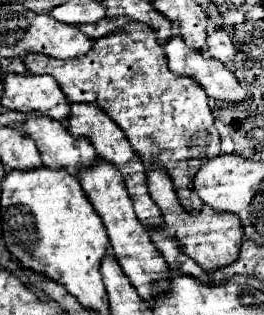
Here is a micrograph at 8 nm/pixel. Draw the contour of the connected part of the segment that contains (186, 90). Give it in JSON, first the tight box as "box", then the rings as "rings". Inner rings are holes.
{"box":[25,22,221,212],"rings":[[[129,22],[119,32],[108,35],[95,40],[85,56],[57,60],[47,54],[27,54],[25,66],[31,74],[53,76],[69,102],[87,102],[101,108],[125,132],[147,170],[157,164],[165,168],[185,212],[199,212],[203,206],[195,196],[193,178],[207,160],[221,154],[207,94],[195,80],[175,76],[167,68],[165,52],[149,26]]]}

